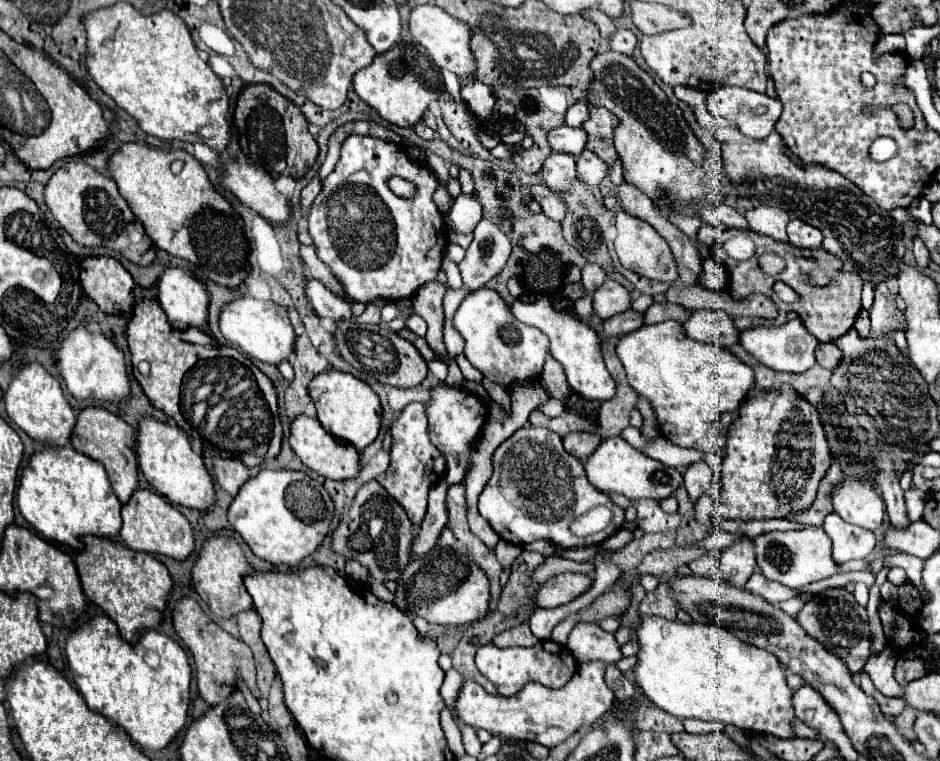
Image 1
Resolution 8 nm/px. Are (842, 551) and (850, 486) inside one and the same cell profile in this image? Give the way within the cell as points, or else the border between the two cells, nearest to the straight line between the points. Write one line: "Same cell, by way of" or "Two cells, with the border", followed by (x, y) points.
Two cells, with the border (835, 513), (839, 514), (845, 522), (860, 526), (877, 534)

